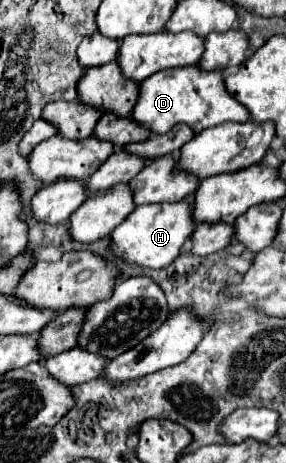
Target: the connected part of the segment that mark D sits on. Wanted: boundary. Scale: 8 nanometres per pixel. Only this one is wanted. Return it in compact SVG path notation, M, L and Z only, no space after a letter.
M196 66L156 72L148 80L140 82L138 100L130 112L130 118L152 134L166 134L178 122L188 124L194 132L202 132L228 120L248 122L248 116L248 110L226 92L222 72L202 72Z

